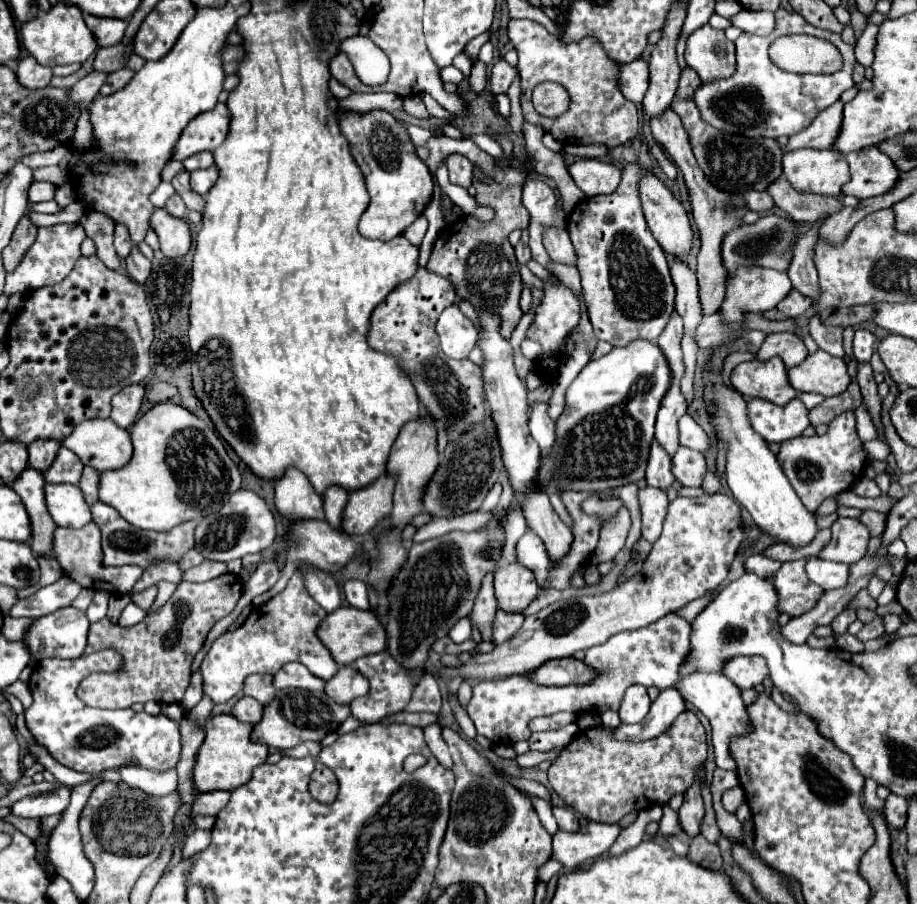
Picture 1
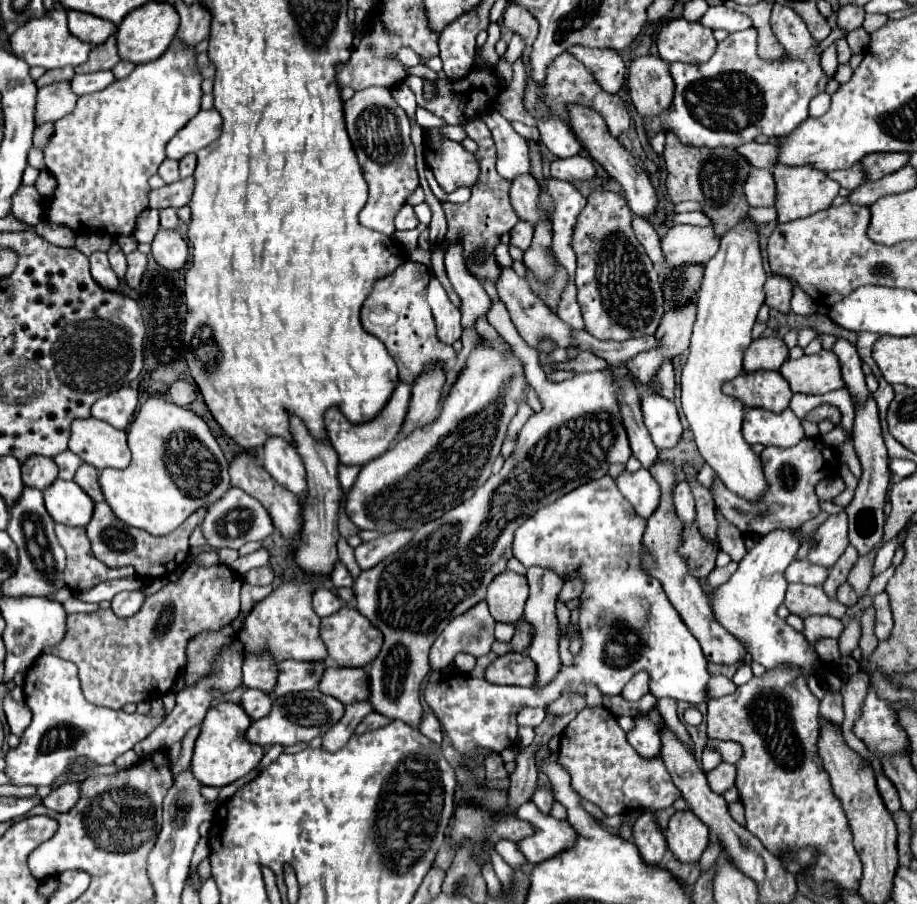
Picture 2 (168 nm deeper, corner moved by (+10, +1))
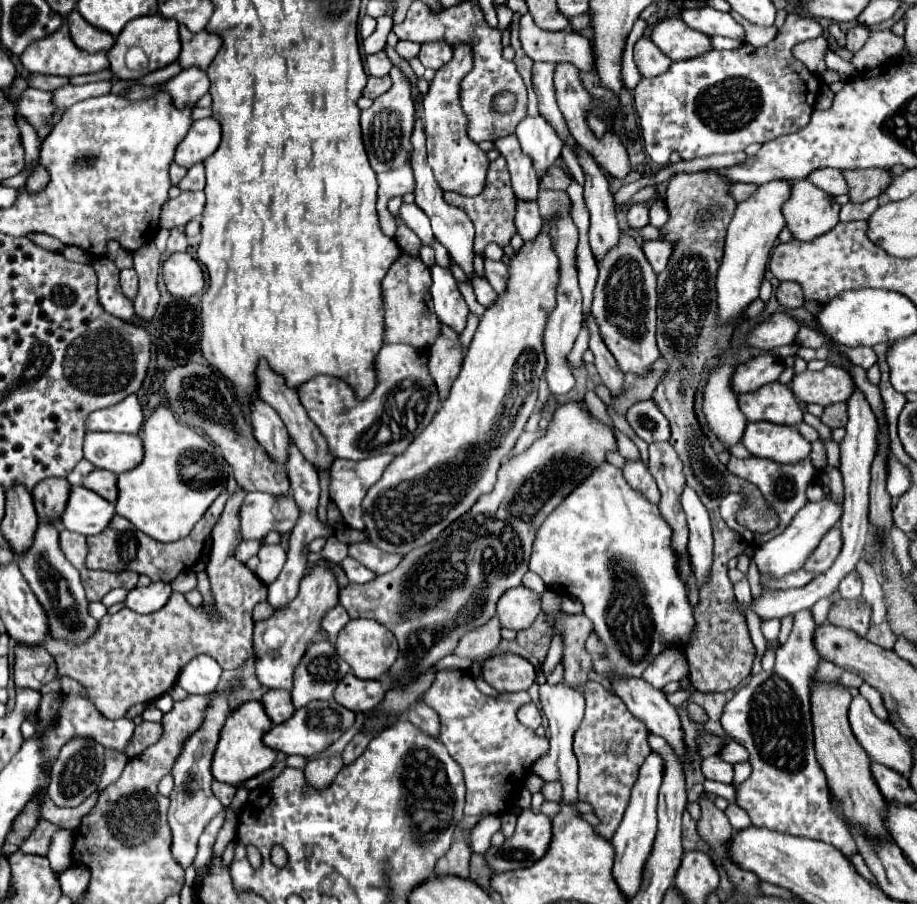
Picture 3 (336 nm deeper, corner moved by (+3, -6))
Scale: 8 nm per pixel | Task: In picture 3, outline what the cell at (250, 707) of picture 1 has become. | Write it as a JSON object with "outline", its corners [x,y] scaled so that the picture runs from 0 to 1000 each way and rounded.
{"outline":[[[291,764],[285,773],[285,780],[289,784],[289,789],[293,791],[293,795],[298,798],[298,802],[313,798],[320,791],[320,780],[317,780],[317,767],[315,764]]]}

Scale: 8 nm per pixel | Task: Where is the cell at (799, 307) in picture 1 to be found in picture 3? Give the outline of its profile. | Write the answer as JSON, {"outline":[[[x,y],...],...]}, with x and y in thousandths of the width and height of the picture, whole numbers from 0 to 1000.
{"outline":[[[854,311],[847,317],[847,333],[856,340],[856,342],[871,342],[876,340],[878,331],[876,331],[876,322],[869,313],[865,311]]]}

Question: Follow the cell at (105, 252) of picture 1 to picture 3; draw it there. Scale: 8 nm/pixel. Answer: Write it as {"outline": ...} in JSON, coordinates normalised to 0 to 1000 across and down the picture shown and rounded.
{"outline":[[[106,284],[99,289],[108,306],[108,333],[112,342],[134,355],[145,355],[145,333],[132,326],[130,317],[130,298],[121,287]]]}

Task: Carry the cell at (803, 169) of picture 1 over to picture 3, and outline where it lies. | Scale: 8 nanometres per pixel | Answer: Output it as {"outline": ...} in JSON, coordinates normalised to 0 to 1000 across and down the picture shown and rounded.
{"outline":[[[880,198],[863,200],[863,216],[856,222],[854,238],[856,238],[856,244],[858,244],[858,253],[863,253],[865,261],[868,262],[867,264],[884,267],[913,249],[915,225],[911,222],[911,218],[906,218],[906,220],[902,220],[902,218],[904,218],[904,213],[895,211],[893,207],[887,207]]]}

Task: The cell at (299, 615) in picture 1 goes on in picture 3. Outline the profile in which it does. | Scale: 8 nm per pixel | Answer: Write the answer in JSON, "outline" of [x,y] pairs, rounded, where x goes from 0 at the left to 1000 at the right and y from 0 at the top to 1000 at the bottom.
{"outline":[[[405,600],[381,602],[379,611],[383,616],[407,632],[409,636],[426,632],[429,627],[433,627],[433,623],[439,616],[439,614],[424,614],[420,610],[413,610]]]}

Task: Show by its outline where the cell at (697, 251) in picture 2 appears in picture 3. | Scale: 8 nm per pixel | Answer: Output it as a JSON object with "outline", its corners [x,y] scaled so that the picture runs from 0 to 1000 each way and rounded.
{"outline":[[[703,267],[701,278],[703,278],[703,284],[708,287],[708,291],[712,293],[712,298],[716,302],[721,302],[730,291],[730,282],[734,280],[734,269],[730,269],[730,267]]]}

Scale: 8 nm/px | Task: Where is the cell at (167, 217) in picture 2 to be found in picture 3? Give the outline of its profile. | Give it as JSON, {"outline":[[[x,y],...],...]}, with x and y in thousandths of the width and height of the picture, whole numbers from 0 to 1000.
{"outline":[[[186,253],[186,262],[182,267],[182,280],[193,280],[193,278],[202,278],[204,275],[204,262],[197,253]]]}

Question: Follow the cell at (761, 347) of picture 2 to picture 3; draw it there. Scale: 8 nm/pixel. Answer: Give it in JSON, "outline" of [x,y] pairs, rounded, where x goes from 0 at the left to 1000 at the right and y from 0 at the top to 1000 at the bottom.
{"outline":[[[830,390],[804,406],[799,417],[799,430],[802,435],[823,433],[839,421],[847,421],[852,410],[854,404],[841,390]]]}

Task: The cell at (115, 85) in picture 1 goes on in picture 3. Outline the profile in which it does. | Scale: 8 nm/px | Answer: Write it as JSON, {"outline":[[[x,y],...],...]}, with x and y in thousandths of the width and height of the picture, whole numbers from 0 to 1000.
{"outline":[[[108,90],[108,92],[95,92],[95,94],[73,94],[73,96],[67,96],[64,101],[58,101],[58,112],[67,121],[73,121],[84,112],[117,105],[117,103],[121,103],[121,90]]]}

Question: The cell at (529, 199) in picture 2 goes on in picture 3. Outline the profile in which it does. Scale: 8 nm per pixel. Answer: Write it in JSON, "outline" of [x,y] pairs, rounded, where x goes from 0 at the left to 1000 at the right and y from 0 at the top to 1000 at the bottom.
{"outline":[[[555,149],[551,154],[542,154],[540,165],[553,176],[557,205],[559,205],[564,220],[583,220],[586,209],[588,209],[588,198],[583,194],[579,176],[568,167],[564,152]]]}

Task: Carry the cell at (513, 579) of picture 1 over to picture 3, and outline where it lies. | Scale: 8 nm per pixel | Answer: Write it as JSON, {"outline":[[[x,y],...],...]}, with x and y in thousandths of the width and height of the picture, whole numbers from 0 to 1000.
{"outline":[[[566,647],[551,654],[542,667],[542,683],[551,696],[575,696],[590,678],[590,658]]]}

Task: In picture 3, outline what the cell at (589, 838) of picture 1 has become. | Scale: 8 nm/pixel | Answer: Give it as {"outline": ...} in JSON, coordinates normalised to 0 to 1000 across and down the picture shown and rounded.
{"outline":[[[575,895],[568,897],[564,906],[562,924],[553,928],[544,939],[533,937],[529,950],[544,966],[573,961],[586,955],[590,946],[594,946],[601,928],[603,928],[601,906],[592,899],[581,899]]]}

